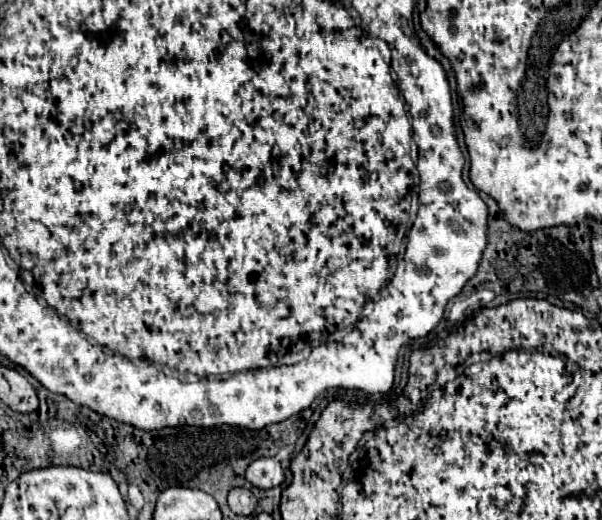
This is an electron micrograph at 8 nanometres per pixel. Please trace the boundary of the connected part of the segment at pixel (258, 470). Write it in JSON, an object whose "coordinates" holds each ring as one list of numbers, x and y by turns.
{"coordinates":[[261,457,247,467,245,479,259,489,271,489,271,487,281,485,285,475,275,457]]}

